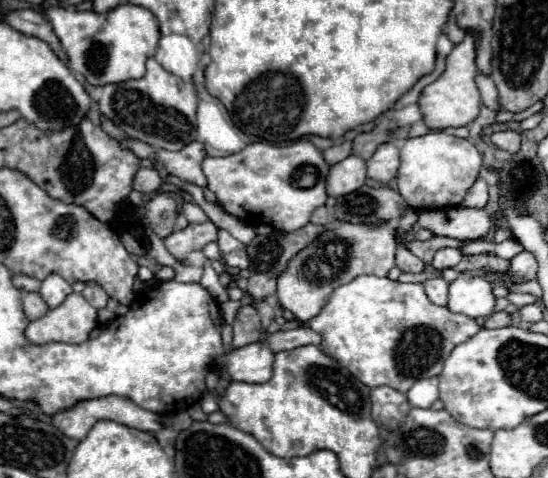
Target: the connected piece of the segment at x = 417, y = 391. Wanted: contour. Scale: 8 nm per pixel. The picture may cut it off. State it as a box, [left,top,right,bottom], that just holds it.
[408,378,438,408]

